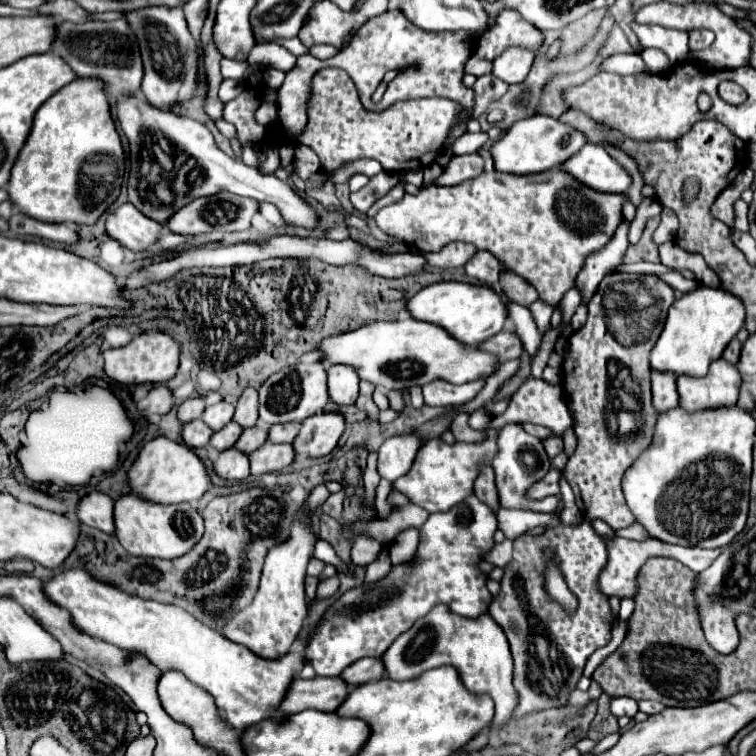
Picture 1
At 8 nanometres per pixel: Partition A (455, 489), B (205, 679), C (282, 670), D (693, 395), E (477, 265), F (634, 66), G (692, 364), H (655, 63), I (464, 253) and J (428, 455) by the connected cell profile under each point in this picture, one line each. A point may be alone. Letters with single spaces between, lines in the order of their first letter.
A J
B C
D
E
F
G
H
I

